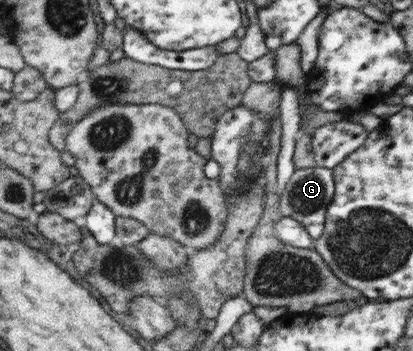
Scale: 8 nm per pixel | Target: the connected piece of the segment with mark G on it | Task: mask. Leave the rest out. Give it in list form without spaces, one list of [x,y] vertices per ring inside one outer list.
[[[324,167],[297,169],[291,176],[279,199],[279,210],[283,217],[302,222],[314,239],[320,238],[325,228],[327,207],[334,197],[332,170]]]

